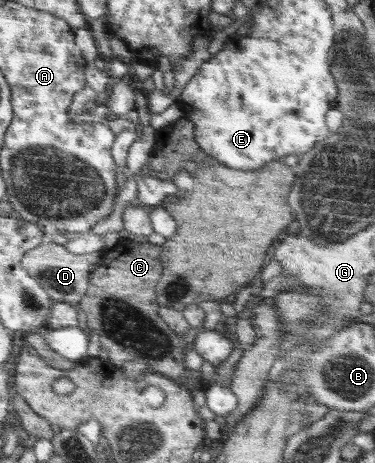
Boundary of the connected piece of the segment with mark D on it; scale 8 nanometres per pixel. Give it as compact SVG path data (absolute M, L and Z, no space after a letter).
M49 240L28 251L23 256L21 265L47 291L49 297L54 298L55 301L68 303L77 309L80 299L89 287L88 277L90 273L101 263L106 252L106 250L99 250L93 253L75 255L67 251L65 246Z

